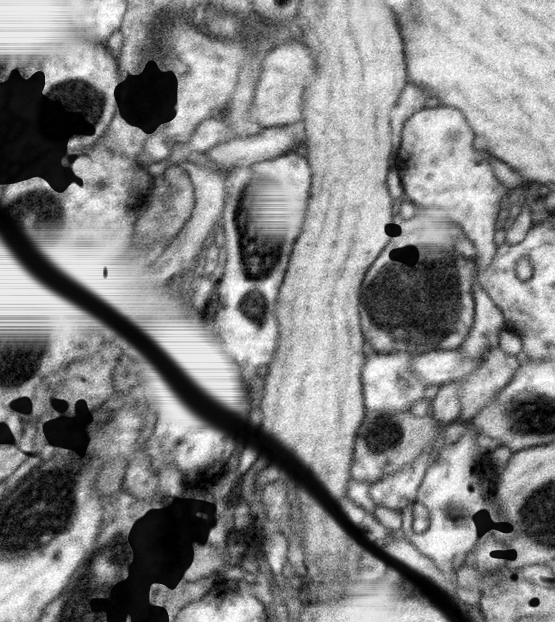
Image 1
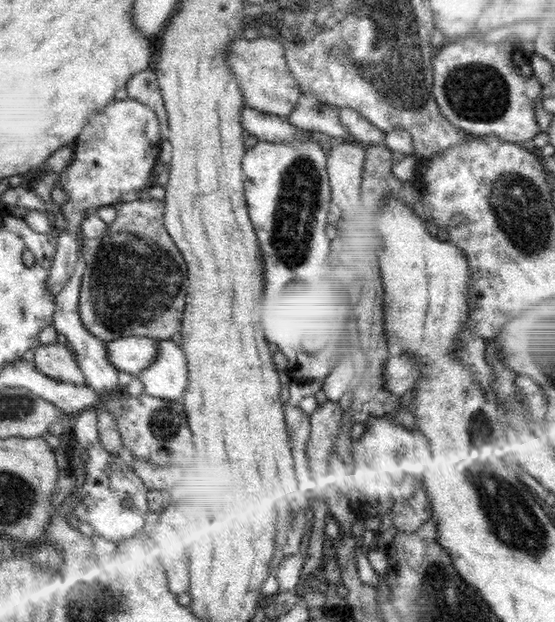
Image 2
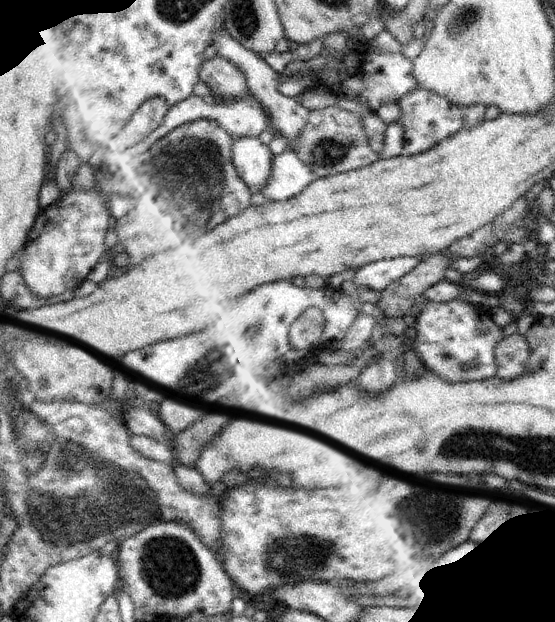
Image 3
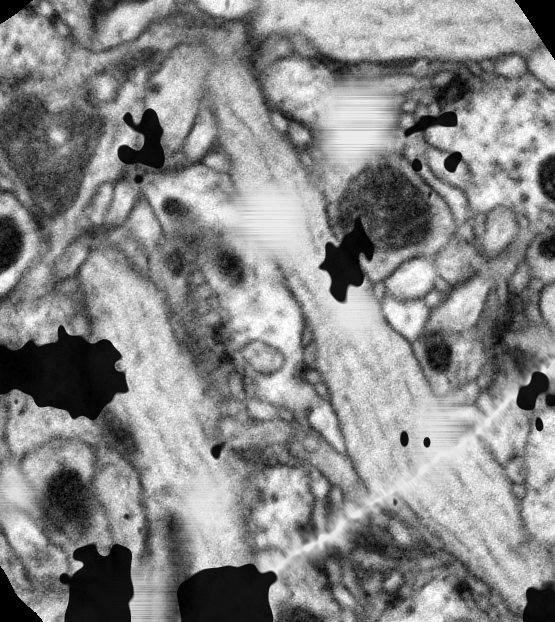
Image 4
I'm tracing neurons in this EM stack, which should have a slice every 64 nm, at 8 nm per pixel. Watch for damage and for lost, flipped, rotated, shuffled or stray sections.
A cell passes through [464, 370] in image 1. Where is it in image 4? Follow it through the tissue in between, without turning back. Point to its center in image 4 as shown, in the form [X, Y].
[412, 281]

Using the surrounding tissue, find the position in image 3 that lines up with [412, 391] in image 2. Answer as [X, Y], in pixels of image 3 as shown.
[397, 395]

